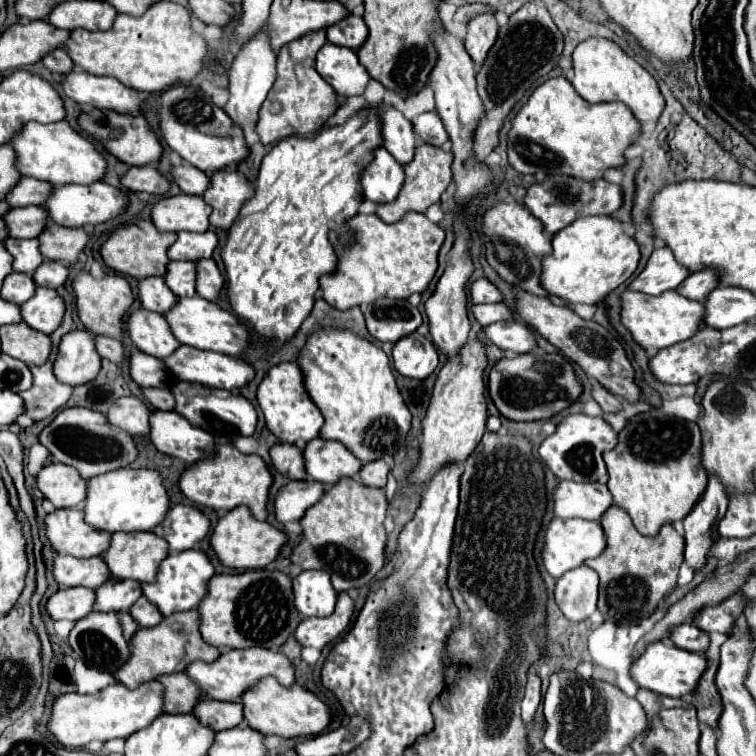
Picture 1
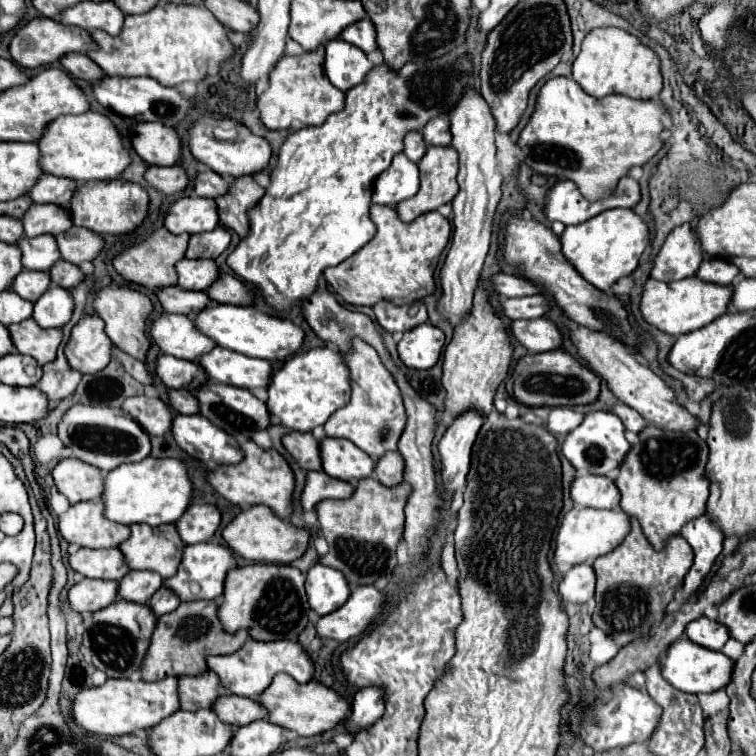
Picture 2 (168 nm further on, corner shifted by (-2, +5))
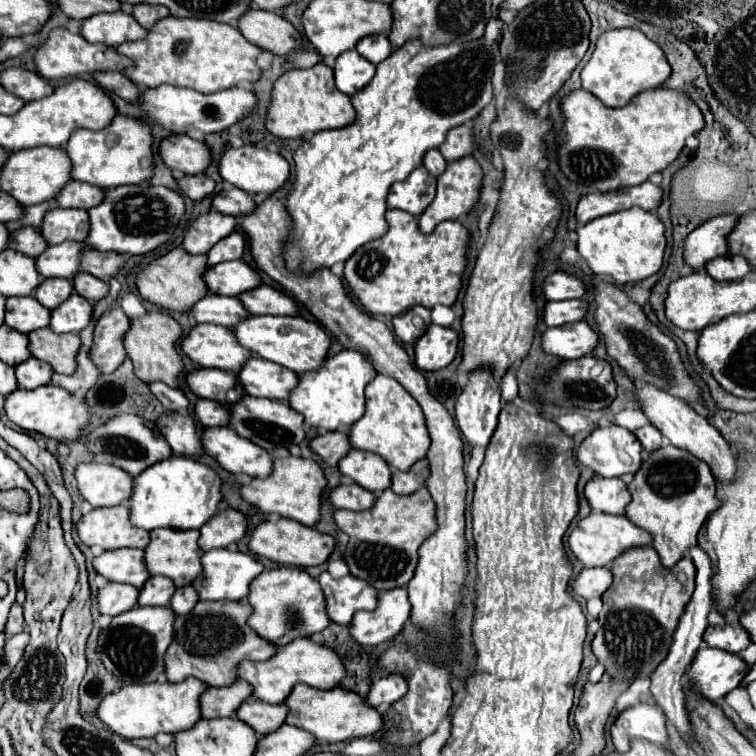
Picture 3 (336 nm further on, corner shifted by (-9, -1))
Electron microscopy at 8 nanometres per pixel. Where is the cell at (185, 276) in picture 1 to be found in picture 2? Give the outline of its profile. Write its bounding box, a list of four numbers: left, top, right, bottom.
[176,258,220,290]

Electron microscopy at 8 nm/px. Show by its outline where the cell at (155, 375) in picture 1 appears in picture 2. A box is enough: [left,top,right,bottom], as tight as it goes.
[156,356,210,388]

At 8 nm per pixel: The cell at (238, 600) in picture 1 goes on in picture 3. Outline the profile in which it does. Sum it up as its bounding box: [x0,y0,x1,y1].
[247,566,331,646]

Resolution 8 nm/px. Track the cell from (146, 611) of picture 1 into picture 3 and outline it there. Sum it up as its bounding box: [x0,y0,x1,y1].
[169,584,199,614]

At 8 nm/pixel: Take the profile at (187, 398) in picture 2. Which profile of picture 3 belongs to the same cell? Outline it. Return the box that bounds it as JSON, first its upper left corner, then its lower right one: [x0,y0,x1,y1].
[195,400,229,428]

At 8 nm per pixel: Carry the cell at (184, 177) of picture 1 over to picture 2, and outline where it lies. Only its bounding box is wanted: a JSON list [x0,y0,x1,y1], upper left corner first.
[194,170,230,198]

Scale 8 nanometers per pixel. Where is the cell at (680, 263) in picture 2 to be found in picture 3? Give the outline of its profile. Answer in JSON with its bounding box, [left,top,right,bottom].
[683,216,737,270]

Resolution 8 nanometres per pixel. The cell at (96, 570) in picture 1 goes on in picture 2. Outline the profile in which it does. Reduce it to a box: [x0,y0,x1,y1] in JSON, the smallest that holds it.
[70,548,130,580]

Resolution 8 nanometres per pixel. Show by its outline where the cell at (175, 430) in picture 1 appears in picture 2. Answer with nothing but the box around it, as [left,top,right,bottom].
[172,414,244,464]

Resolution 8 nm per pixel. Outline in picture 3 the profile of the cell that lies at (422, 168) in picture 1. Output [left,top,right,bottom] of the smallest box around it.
[417,156,483,234]

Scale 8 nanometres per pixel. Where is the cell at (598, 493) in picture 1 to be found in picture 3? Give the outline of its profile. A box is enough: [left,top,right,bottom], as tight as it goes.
[585,478,631,514]

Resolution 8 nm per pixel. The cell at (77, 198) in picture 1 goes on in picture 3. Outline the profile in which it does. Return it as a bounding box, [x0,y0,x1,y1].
[85,184,185,254]

